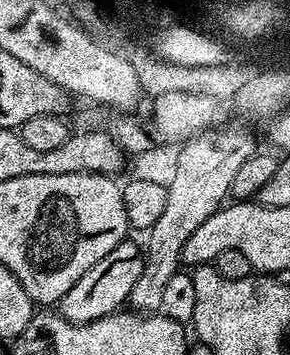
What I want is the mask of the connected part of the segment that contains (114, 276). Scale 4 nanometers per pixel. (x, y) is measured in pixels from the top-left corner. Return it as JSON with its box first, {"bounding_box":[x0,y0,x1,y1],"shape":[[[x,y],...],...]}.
{"bounding_box":[61,239,145,325],"shape":[[[133,239],[120,241],[115,251],[103,255],[103,259],[99,259],[99,263],[95,263],[95,267],[91,267],[91,271],[87,271],[87,275],[83,275],[83,279],[79,279],[79,283],[75,283],[75,287],[71,287],[71,291],[61,297],[61,316],[74,321],[76,325],[85,325],[89,321],[105,317],[108,313],[118,312],[128,302],[131,287],[135,287],[139,275],[143,275],[144,262],[145,255],[138,242],[136,245]]]}

